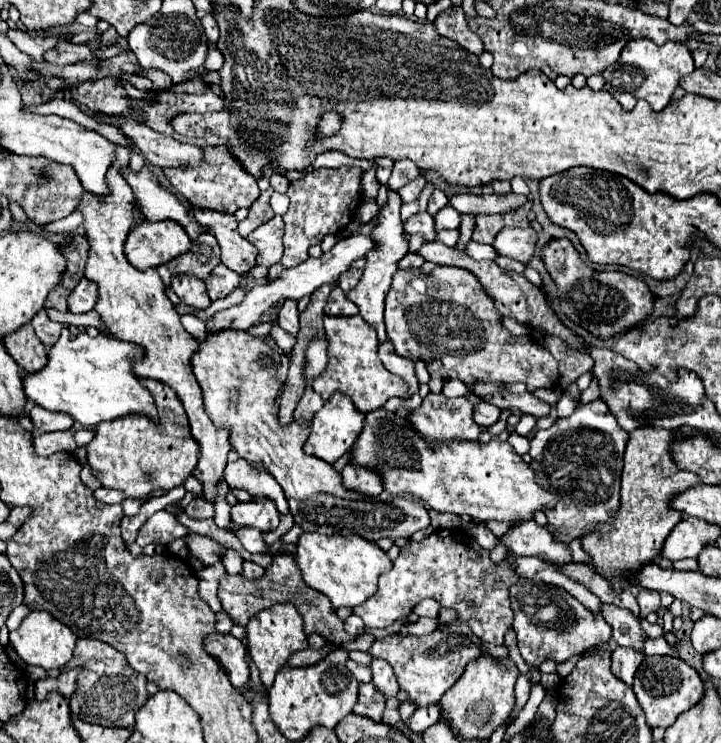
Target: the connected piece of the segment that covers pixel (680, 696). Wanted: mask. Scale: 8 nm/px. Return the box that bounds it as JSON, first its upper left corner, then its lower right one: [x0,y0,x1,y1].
[632,655,704,727]

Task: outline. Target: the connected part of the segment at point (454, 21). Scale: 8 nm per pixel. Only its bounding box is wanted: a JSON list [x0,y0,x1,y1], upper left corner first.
[434,7,484,55]

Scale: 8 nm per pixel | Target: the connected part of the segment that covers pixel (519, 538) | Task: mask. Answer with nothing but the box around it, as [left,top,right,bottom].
[502,519,590,563]

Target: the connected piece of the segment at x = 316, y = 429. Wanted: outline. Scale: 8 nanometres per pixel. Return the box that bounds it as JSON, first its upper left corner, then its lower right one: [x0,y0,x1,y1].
[304,391,364,463]

